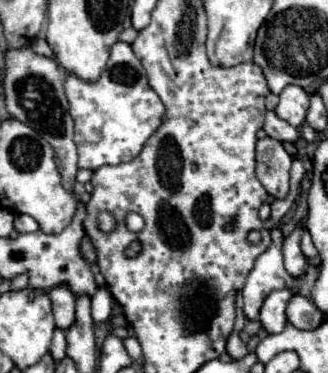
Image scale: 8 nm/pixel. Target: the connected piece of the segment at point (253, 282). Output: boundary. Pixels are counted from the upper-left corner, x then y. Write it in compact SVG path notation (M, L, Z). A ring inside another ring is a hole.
M273 229L271 237L273 237L271 247L255 259L255 265L245 281L245 287L243 287L243 303L245 303L243 311L249 319L259 317L261 303L271 291L291 289L295 285L295 279L287 273L287 269L283 265L283 253L281 253L283 235L281 235L281 231Z

